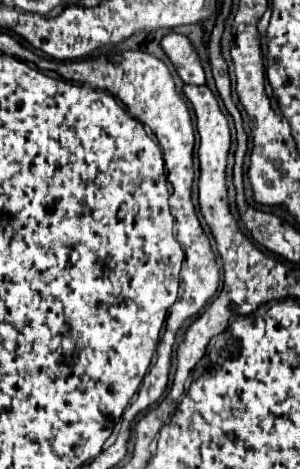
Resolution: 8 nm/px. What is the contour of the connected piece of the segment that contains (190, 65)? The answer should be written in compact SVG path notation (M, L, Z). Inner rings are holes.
M169 33L161 39L161 49L171 59L173 67L175 67L177 75L183 79L183 83L193 83L193 85L205 83L205 73L203 73L199 55L187 37Z

